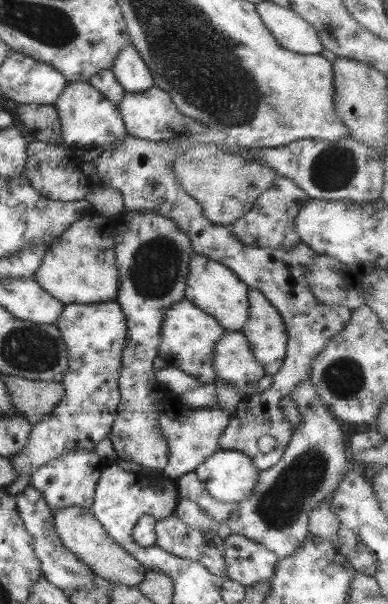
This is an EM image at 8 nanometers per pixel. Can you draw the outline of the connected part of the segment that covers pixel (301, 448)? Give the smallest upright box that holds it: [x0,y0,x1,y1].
[176,381,353,559]

